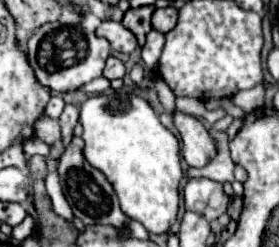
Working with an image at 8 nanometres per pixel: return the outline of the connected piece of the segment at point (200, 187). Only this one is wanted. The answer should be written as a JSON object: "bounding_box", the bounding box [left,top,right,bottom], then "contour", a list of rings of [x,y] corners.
{"bounding_box":[184,179,230,221],"contour":[[[190,179],[184,187],[186,211],[202,213],[208,221],[218,219],[228,205],[230,197],[222,191],[222,185],[210,179]]]}

